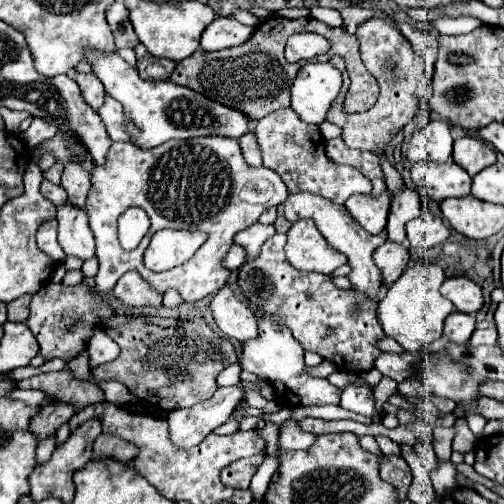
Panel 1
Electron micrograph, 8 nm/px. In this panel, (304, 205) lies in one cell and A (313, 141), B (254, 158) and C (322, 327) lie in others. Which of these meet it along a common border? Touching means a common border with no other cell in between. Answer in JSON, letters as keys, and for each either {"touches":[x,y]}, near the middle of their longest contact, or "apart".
{"A":{"touches":[319,195]},"B":"apart","C":{"touches":[364,293]}}

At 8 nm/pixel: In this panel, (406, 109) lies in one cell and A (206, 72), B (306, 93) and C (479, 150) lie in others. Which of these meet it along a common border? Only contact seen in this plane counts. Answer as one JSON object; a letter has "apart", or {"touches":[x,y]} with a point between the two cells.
{"A":{"touches":[367,71]},"B":{"touches":[336,97]},"C":"apart"}

